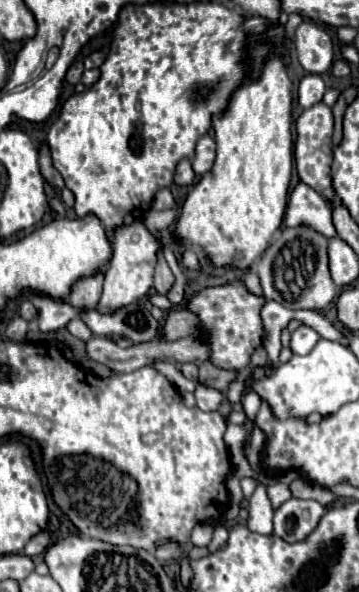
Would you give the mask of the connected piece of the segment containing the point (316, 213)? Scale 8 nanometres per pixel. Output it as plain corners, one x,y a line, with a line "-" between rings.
299,181
297,187
291,191
287,213
285,213
285,225
287,227
309,225
315,231
323,233
327,239
337,235
331,223
331,209
327,207
325,199
303,181

